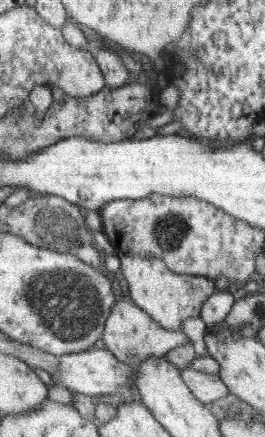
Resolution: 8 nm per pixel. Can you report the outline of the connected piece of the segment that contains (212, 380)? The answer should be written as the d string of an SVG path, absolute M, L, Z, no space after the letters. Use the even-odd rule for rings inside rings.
M189 368L184 370L185 381L193 389L193 395L203 403L213 403L217 399L225 399L229 394L229 387L217 374L204 373Z

